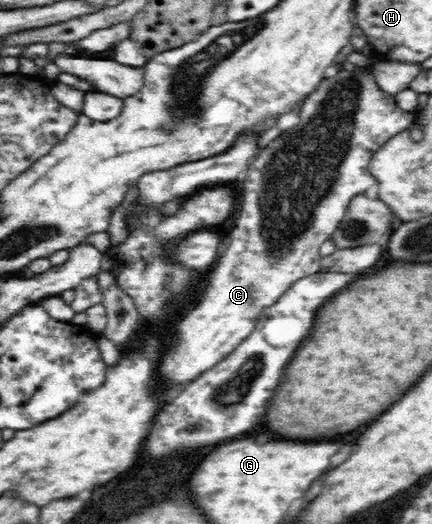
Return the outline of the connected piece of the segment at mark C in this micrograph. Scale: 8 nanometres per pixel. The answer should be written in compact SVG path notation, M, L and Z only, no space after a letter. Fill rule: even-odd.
M364 45L359 53L363 54L368 63L363 66L356 66L351 71L339 71L332 77L323 78L323 81L319 83L317 89L311 92L309 96L303 101L299 112L300 123L287 131L283 131L279 135L279 139L275 139L273 143L269 143L261 155L249 164L249 173L247 173L247 179L243 181L243 199L239 203L239 221L235 221L235 227L231 231L231 243L227 247L227 251L223 253L223 257L215 263L213 271L207 271L207 274L211 273L211 283L201 299L201 303L187 313L187 317L177 325L177 337L173 337L169 349L165 351L163 359L161 359L161 367L159 367L159 373L161 373L161 381L163 381L163 389L171 389L171 387L179 387L179 385L185 385L189 381L195 380L201 373L207 371L217 365L221 359L225 359L240 343L250 337L251 332L255 329L256 321L261 315L264 309L271 307L275 302L279 301L279 298L284 294L296 281L303 279L303 277L310 276L311 274L319 272L320 269L320 247L324 241L332 239L332 233L338 228L339 222L346 216L347 205L360 194L370 194L377 187L378 183L375 180L375 176L370 173L369 165L371 157L374 156L375 152L378 152L382 148L383 143L386 143L391 137L397 135L397 133L403 132L403 129L410 128L413 119L415 118L414 112L403 111L395 101L395 96L390 93L385 93L375 81L372 67L375 65L375 61L370 61L370 53L372 49L368 45Z

